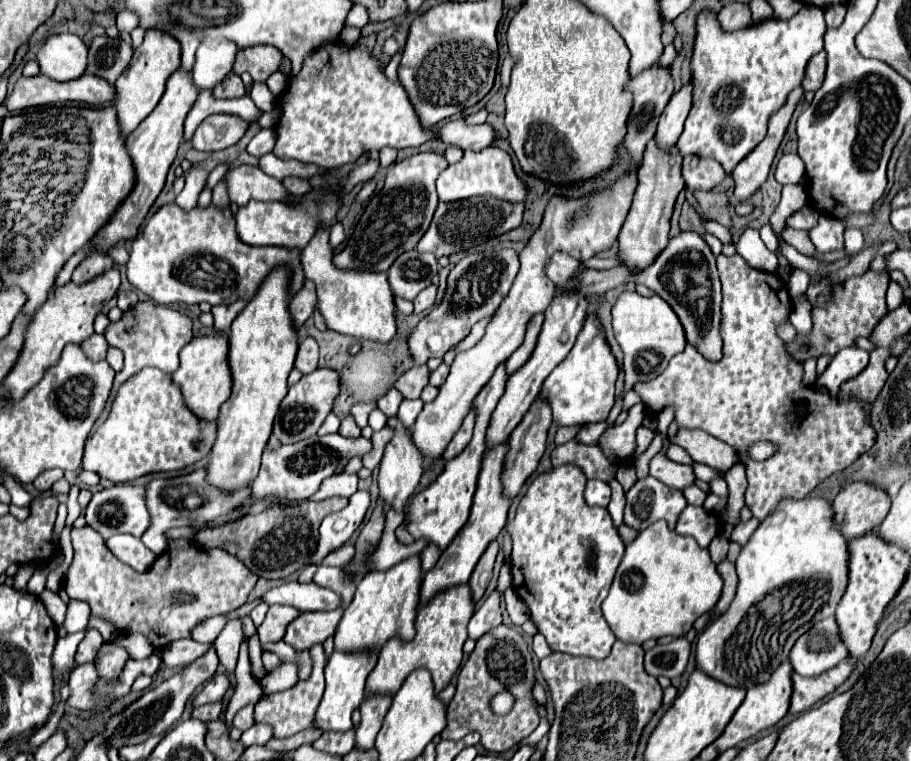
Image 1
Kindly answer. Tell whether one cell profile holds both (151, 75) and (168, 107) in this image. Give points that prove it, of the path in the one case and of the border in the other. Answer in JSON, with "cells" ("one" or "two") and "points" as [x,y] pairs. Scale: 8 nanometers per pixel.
{"cells":"two","points":[[125,138],[134,129],[139,128],[140,123],[154,111],[164,94],[170,75],[180,68]]}

